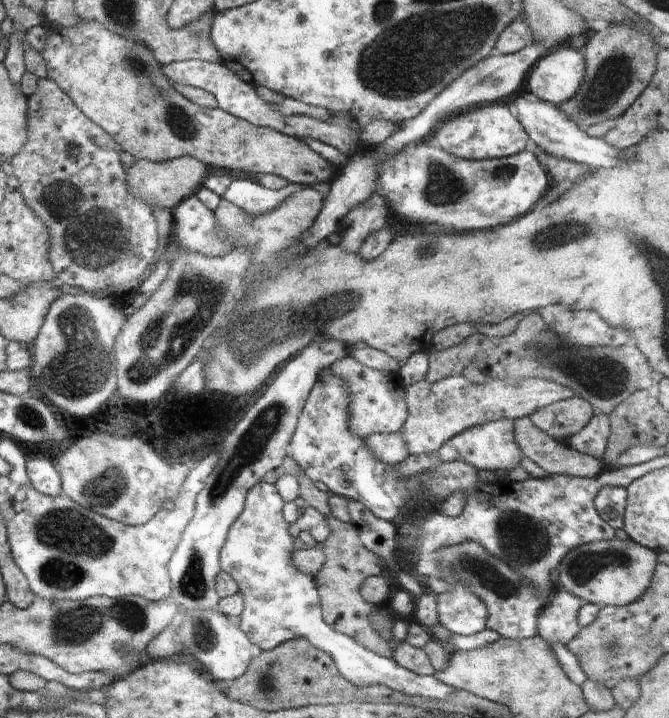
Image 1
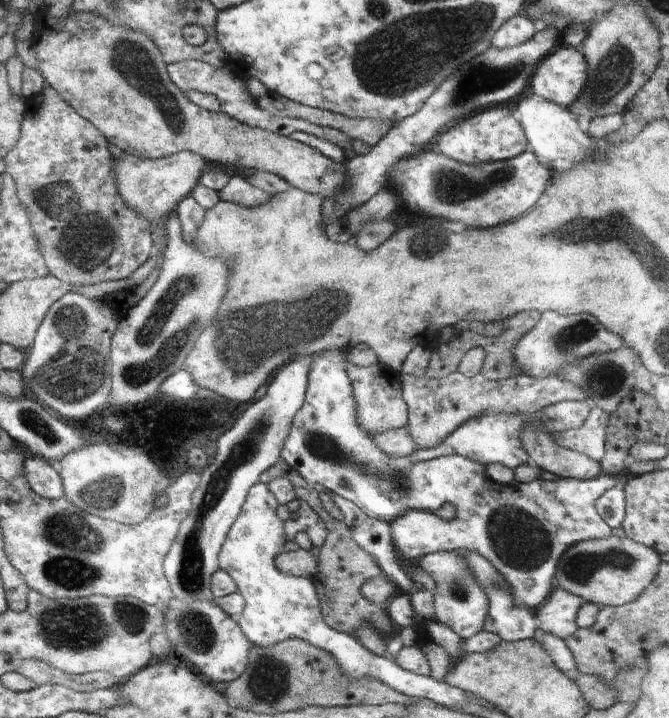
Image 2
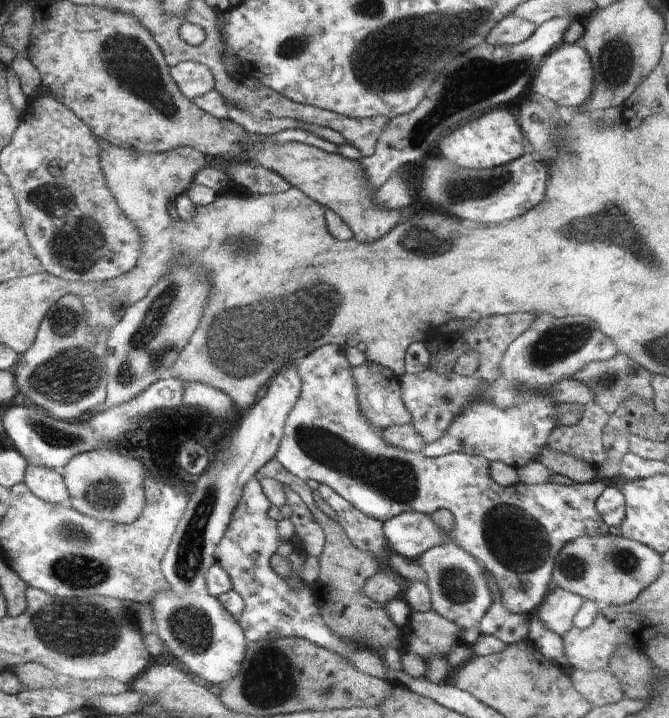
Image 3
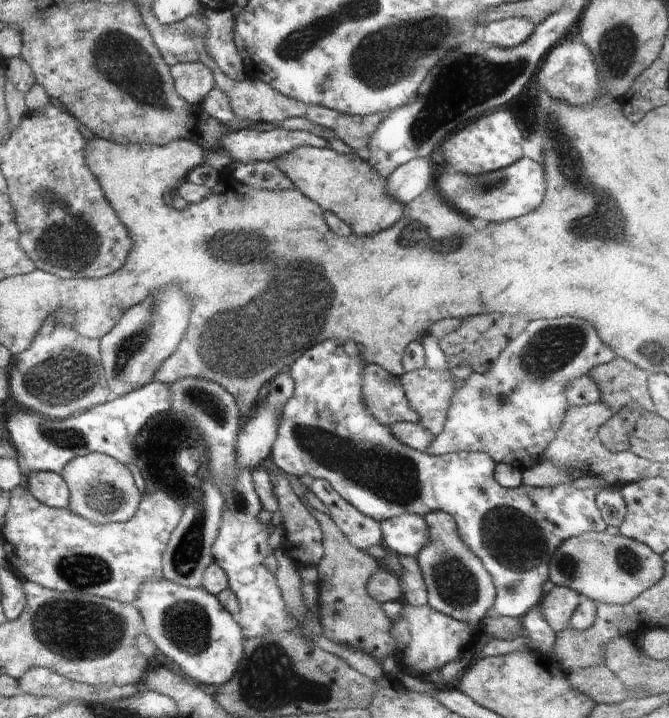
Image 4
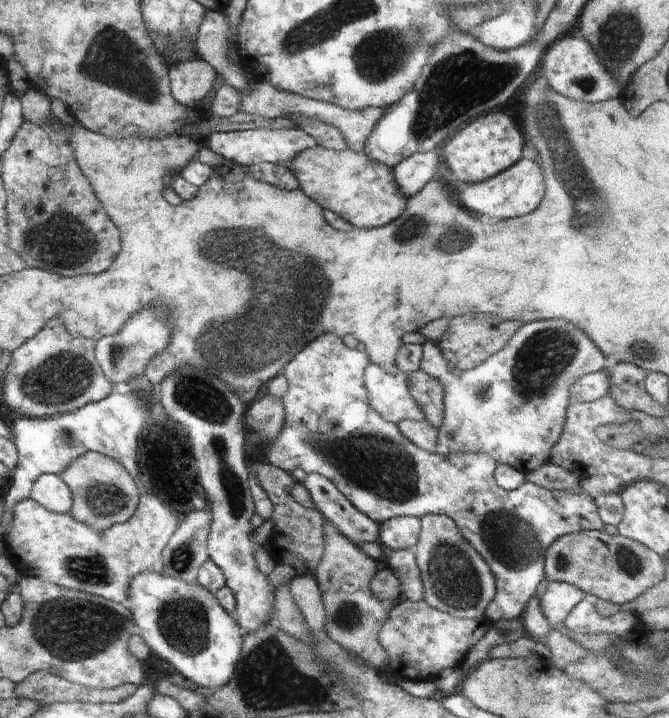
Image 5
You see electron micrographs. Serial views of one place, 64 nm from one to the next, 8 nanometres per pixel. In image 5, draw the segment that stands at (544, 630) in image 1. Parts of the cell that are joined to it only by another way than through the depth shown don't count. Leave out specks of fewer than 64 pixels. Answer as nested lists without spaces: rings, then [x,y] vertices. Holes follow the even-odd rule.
[[[548,581],[546,592],[542,594],[542,600],[539,600],[542,615],[552,624],[562,624],[572,608],[575,608],[585,595],[576,586]]]

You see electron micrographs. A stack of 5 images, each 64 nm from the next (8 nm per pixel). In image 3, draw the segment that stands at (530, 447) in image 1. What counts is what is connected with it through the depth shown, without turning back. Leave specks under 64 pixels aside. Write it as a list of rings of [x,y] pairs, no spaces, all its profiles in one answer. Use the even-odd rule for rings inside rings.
[[[548,446],[539,451],[537,459],[554,475],[559,474],[572,479],[575,483],[592,483],[597,479],[597,470],[574,459],[571,455],[553,452]]]

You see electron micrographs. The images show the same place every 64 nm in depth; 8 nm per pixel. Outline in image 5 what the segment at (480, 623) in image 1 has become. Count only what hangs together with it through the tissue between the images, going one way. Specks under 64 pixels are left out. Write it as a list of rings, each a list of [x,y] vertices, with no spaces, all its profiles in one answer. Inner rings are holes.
[[[428,513],[420,517],[419,522],[421,523],[421,532],[413,552],[423,585],[423,601],[449,616],[458,619],[480,620],[495,596],[495,579],[489,565],[474,549],[474,546],[462,537],[457,525],[448,516]]]

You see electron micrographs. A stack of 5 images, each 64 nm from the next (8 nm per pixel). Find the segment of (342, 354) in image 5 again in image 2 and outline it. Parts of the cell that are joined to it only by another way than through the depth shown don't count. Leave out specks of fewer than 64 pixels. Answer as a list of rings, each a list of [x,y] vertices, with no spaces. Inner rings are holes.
[[[330,348],[320,353],[310,364],[304,403],[292,420],[287,440],[282,446],[280,460],[301,478],[312,484],[320,484],[326,491],[355,503],[367,516],[390,522],[402,512],[425,511],[434,513],[443,505],[451,505],[455,518],[450,521],[452,532],[434,532],[434,538],[426,546],[414,552],[400,552],[404,559],[423,558],[437,551],[471,551],[488,560],[489,564],[508,582],[513,604],[517,608],[536,611],[548,599],[553,590],[554,578],[560,556],[575,543],[585,539],[604,539],[611,536],[611,529],[595,510],[596,500],[613,487],[625,488],[630,472],[616,476],[602,473],[593,480],[561,479],[548,481],[540,477],[532,483],[512,482],[502,485],[487,476],[486,465],[461,455],[447,455],[428,461],[416,461],[411,456],[393,456],[380,451],[372,434],[365,432],[357,420],[353,389],[346,371],[348,350]]]

